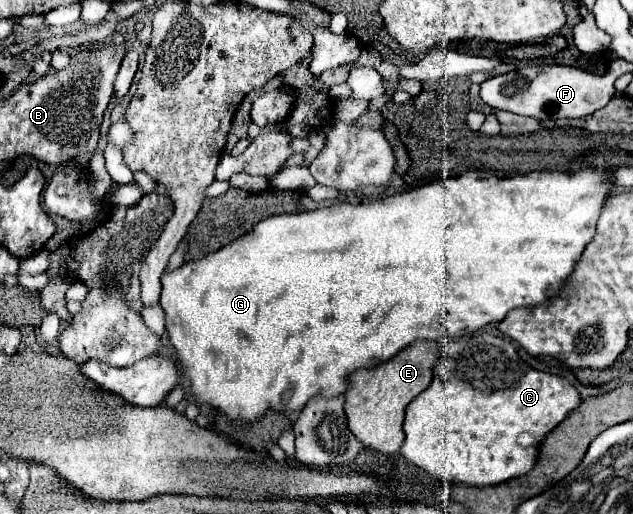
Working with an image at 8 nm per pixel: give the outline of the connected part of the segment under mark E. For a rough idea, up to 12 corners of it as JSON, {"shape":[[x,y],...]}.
{"shape":[[418,340],[354,372],[348,426],[396,454],[404,410],[428,388],[442,344]]}

